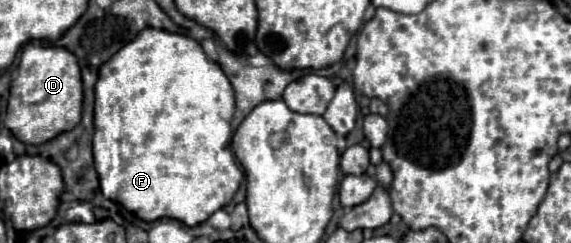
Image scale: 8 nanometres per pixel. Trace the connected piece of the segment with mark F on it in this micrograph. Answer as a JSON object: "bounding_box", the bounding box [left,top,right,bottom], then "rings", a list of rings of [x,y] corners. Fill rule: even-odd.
{"bounding_box":[94,28,244,226],"rings":[[[146,28],[142,30],[130,44],[126,44],[126,48],[120,48],[102,68],[100,68],[100,76],[96,82],[96,110],[94,110],[94,166],[96,172],[100,176],[100,188],[102,194],[124,206],[126,210],[134,212],[140,220],[146,222],[154,222],[160,218],[174,218],[186,226],[198,226],[202,222],[206,222],[216,210],[224,208],[226,204],[230,204],[230,200],[234,198],[240,182],[244,180],[244,172],[240,168],[240,164],[236,162],[232,150],[230,150],[230,140],[232,140],[232,128],[230,128],[230,120],[234,116],[235,99],[234,90],[230,88],[230,82],[226,80],[226,76],[222,76],[222,68],[218,68],[216,62],[212,62],[202,46],[184,34],[172,34],[172,32],[162,32],[156,28]]]}

